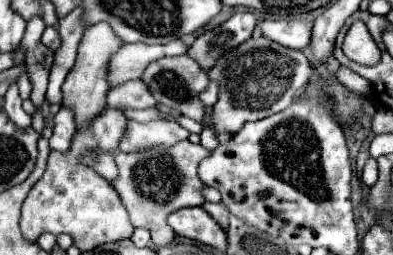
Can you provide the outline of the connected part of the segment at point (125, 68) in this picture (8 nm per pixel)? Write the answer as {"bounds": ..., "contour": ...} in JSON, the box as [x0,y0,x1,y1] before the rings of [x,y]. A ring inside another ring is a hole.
{"bounds":[109,39,187,87],"contour":[[[175,39],[171,43],[165,43],[165,45],[143,45],[143,43],[127,45],[125,43],[117,51],[117,55],[111,57],[109,85],[115,87],[115,83],[125,83],[127,79],[139,79],[145,63],[161,59],[169,53],[171,55],[183,55],[183,53],[187,53],[187,47],[181,39]]]}

